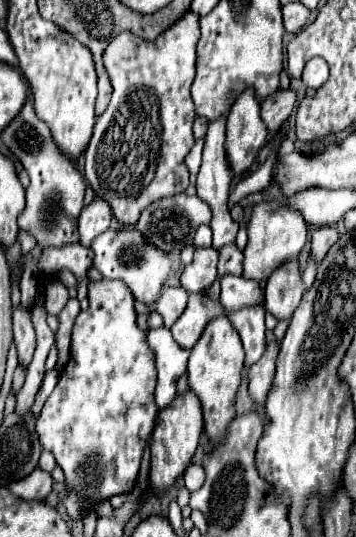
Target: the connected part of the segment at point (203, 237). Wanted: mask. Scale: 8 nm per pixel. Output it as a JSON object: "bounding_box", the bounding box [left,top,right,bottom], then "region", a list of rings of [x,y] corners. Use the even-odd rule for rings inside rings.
{"bounding_box":[194,225,212,247],"region":[[[200,225],[198,231],[196,231],[196,241],[194,241],[194,245],[196,245],[196,247],[208,247],[210,243],[212,243],[210,227],[208,227],[208,225]]]}

